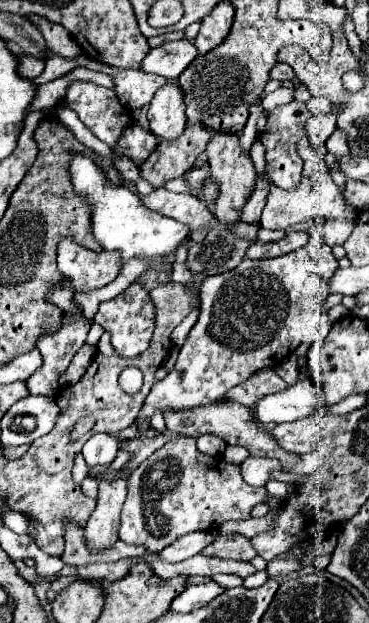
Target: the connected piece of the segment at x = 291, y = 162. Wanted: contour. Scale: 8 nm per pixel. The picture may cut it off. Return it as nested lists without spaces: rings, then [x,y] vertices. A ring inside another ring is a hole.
[[[289,102],[273,112],[263,112],[257,118],[257,138],[265,146],[265,162],[267,162],[267,176],[269,180],[285,190],[297,188],[301,180],[301,170],[303,170],[303,160],[295,152],[295,140],[305,138],[305,124],[311,118],[311,110],[307,108],[305,102]]]

